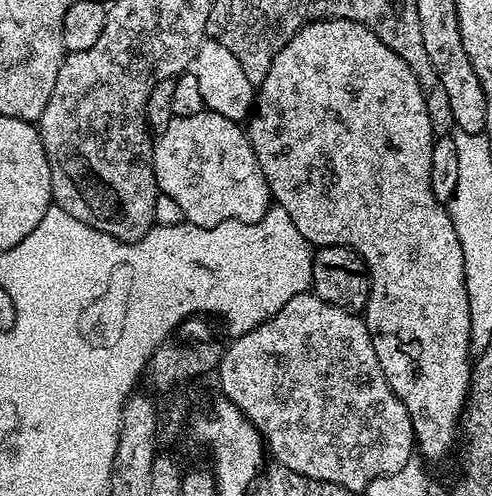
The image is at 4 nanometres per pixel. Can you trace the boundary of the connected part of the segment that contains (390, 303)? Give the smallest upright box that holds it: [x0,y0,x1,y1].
[246,20,474,461]

